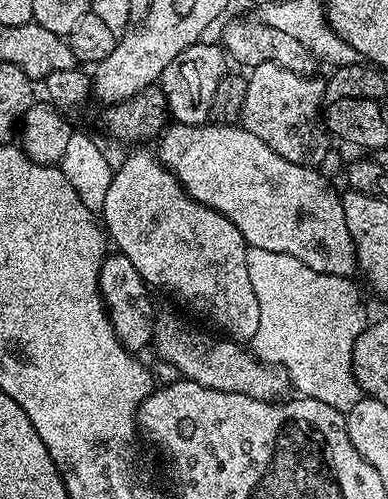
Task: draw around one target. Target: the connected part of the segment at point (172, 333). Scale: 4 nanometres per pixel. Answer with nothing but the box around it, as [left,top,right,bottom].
[153,315,289,401]

